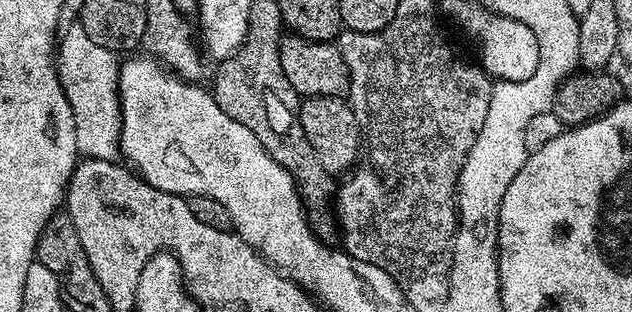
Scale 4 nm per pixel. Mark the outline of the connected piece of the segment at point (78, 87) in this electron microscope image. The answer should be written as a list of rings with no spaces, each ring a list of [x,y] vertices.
[[[74,26],[59,36],[58,54],[54,59],[56,74],[70,101],[74,113],[76,150],[79,156],[89,159],[115,160],[120,153],[120,65],[117,52],[97,45],[86,37],[86,29]]]

